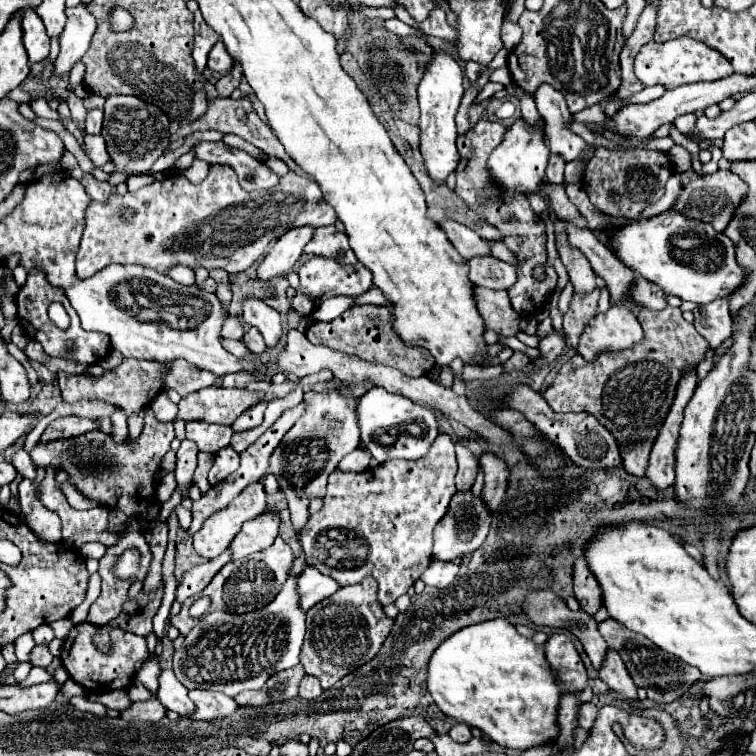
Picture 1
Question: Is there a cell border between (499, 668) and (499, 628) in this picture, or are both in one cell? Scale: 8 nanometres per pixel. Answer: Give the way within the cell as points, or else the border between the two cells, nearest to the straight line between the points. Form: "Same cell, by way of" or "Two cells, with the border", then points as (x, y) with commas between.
Same cell, by way of (497, 648)

